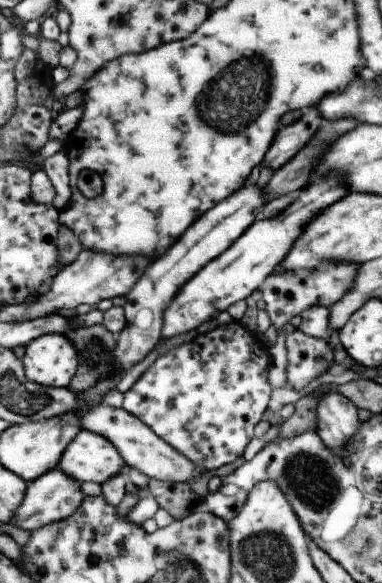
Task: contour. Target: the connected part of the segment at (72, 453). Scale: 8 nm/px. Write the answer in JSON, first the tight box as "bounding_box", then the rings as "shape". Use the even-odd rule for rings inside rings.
{"bounding_box":[59,429,130,484],"shape":[[[81,429],[65,449],[59,468],[79,483],[103,484],[130,470],[121,454],[105,436]]]}

